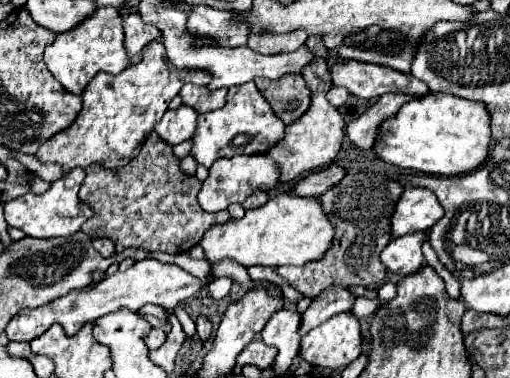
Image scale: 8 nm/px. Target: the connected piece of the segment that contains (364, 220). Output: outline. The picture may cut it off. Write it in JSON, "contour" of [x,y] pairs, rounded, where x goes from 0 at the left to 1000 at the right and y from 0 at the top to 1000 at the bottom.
{"contour":[[[684,455],[669,487],[625,519],[633,550],[641,556],[641,577],[661,603],[657,635],[641,677],[618,698],[594,704],[555,704],[543,720],[563,735],[563,746],[590,772],[594,783],[618,788],[633,762],[669,751],[669,757],[727,757],[751,751],[759,714],[743,688],[747,661],[763,646],[767,624],[767,524],[771,561],[782,519],[790,513],[790,492],[778,476],[767,476],[755,460],[735,455]]]}

